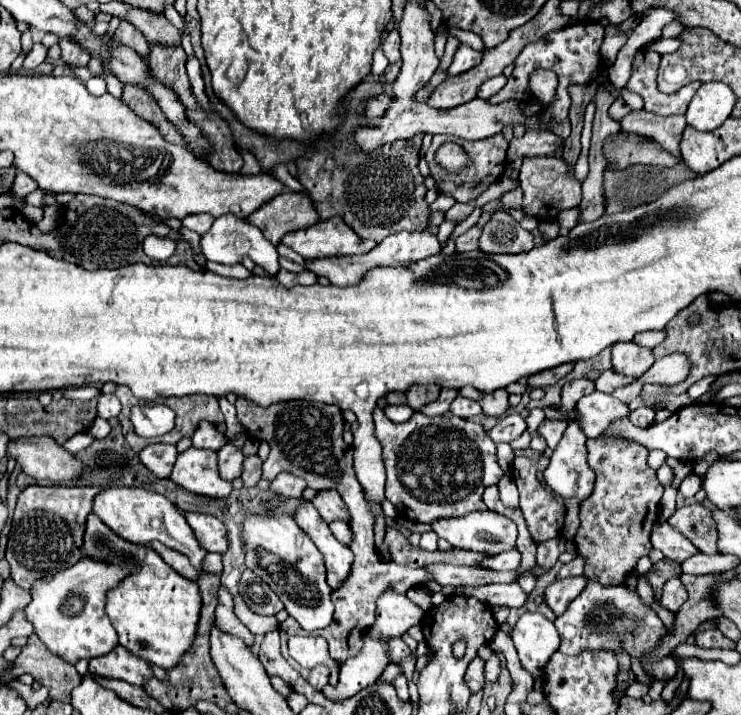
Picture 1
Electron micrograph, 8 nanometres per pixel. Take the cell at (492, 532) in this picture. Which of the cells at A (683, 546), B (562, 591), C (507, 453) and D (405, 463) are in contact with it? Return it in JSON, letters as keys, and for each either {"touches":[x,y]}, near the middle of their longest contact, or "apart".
{"A":"apart","B":"apart","C":"apart","D":{"touches":[458,516]}}

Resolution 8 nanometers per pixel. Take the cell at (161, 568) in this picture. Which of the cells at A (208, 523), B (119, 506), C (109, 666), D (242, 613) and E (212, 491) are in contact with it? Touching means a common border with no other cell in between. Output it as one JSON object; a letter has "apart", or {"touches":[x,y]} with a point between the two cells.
{"A":"apart","B":{"touches":[117,534]},"C":{"touches":[132,653]},"D":"apart","E":"apart"}

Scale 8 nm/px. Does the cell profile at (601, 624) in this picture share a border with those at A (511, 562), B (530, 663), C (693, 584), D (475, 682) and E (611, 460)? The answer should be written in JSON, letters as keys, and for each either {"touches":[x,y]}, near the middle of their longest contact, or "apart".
{"A":"apart","B":{"touches":[558,634]},"C":{"touches":[659,643]},"D":"apart","E":{"touches":[603,584]}}

